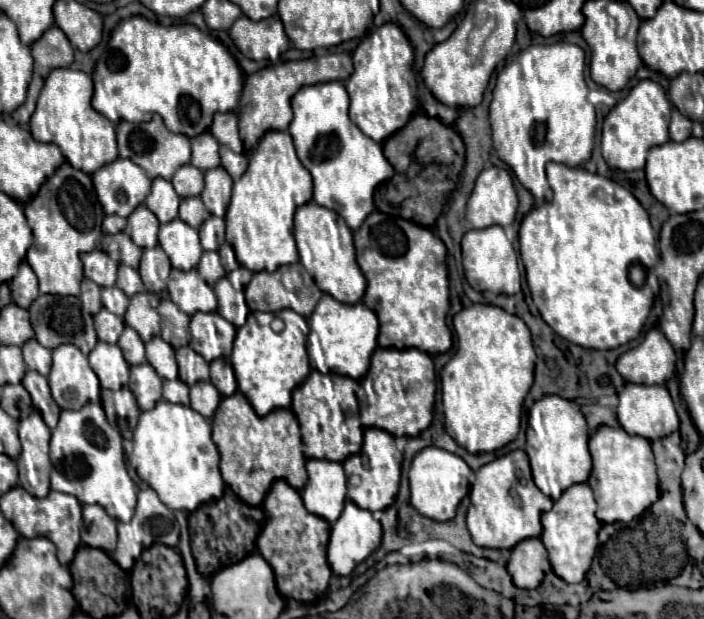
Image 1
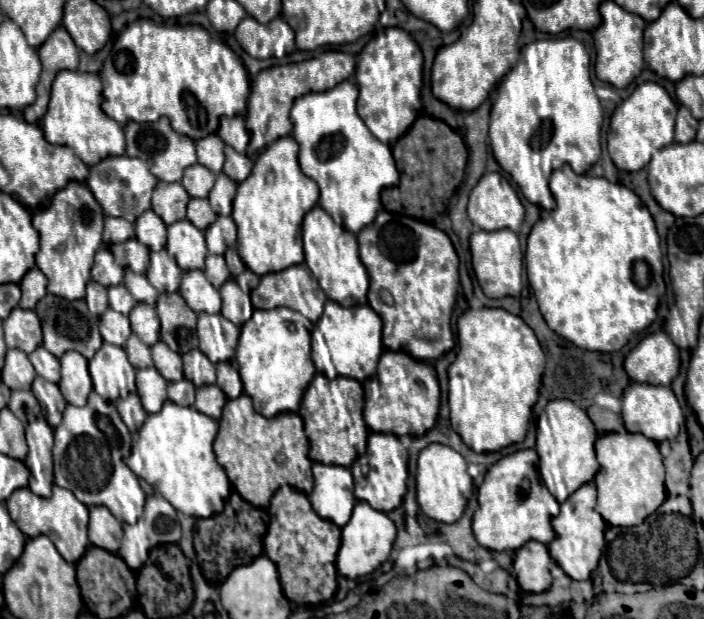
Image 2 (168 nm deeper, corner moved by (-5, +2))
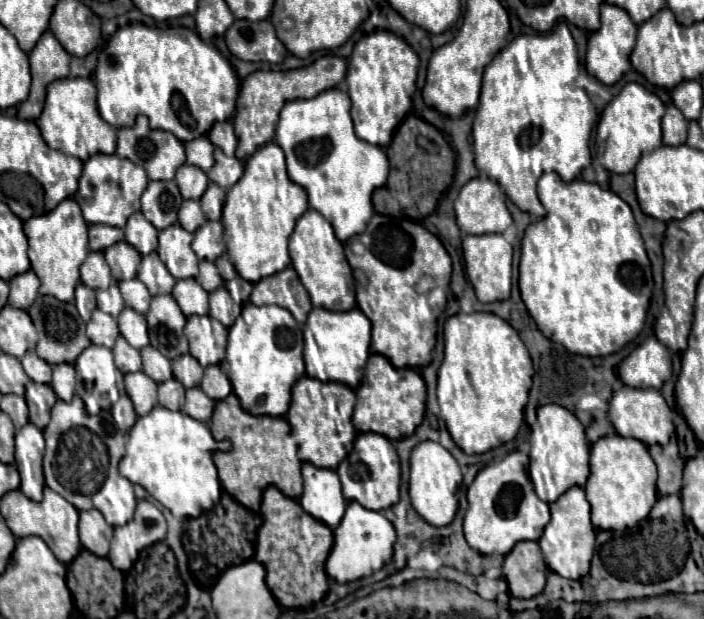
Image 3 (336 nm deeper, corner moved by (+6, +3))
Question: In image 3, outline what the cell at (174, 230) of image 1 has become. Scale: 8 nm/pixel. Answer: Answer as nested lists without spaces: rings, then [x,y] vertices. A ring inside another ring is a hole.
[[[171,224],[159,232],[157,254],[177,280],[189,276],[197,278],[197,256],[191,248],[191,242],[193,234],[185,232],[179,224]]]

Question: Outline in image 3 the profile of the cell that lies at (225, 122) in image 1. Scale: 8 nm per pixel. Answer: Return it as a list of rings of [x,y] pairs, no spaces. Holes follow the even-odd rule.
[[[227,120],[227,122],[217,122],[213,124],[213,128],[209,130],[209,140],[219,146],[227,156],[233,156],[235,154],[235,148],[237,148],[237,138],[233,134],[233,124]]]

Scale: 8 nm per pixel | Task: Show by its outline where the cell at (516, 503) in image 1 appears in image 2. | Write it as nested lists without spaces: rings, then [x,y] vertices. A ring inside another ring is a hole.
[[[534,449],[516,451],[496,461],[478,489],[478,503],[480,507],[474,513],[472,529],[476,541],[488,551],[516,551],[524,541],[536,539],[540,543],[550,543],[552,537],[556,537],[552,517],[560,513],[560,505],[540,479],[538,455]]]

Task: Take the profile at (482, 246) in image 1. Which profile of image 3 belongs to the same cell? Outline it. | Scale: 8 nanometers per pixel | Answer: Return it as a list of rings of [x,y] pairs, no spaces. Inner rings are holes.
[[[481,234],[481,236],[465,236],[463,238],[463,258],[467,276],[475,288],[475,294],[481,302],[507,300],[511,294],[511,256],[513,248],[503,238],[503,234]]]

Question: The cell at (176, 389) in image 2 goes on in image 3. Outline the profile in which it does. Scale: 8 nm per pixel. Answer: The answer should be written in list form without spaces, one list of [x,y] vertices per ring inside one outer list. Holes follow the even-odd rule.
[[[167,380],[165,384],[159,384],[157,396],[159,396],[161,406],[169,410],[181,410],[183,400],[185,400],[185,388],[177,380]]]

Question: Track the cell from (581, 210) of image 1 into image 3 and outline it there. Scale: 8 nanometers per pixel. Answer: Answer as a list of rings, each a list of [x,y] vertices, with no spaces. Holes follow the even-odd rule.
[[[545,172],[539,178],[537,194],[547,216],[529,224],[523,234],[518,276],[531,318],[545,338],[563,344],[573,354],[595,358],[621,350],[641,332],[653,292],[651,264],[629,204],[595,182],[563,182],[557,172]]]

